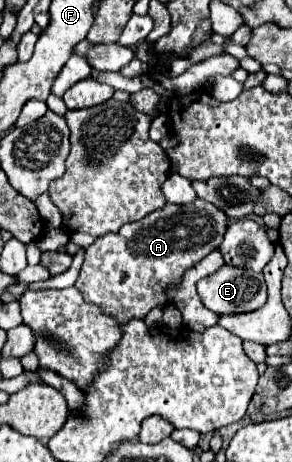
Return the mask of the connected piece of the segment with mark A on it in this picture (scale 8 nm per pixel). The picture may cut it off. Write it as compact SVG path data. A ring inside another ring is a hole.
M204 199L182 207L164 205L164 209L148 213L142 221L124 225L118 233L98 237L86 249L76 289L120 325L134 317L146 319L154 307L170 303L166 291L180 285L186 269L220 247L226 221L224 211Z

